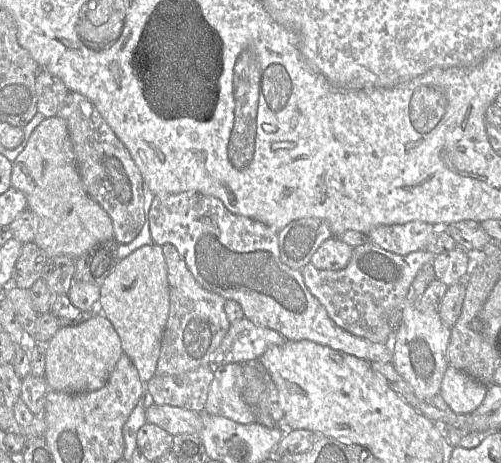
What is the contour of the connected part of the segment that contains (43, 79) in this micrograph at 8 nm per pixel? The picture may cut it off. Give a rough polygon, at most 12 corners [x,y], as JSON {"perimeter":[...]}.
{"perimeter":[[40,71],[37,110],[57,115],[69,89],[57,76]]}

